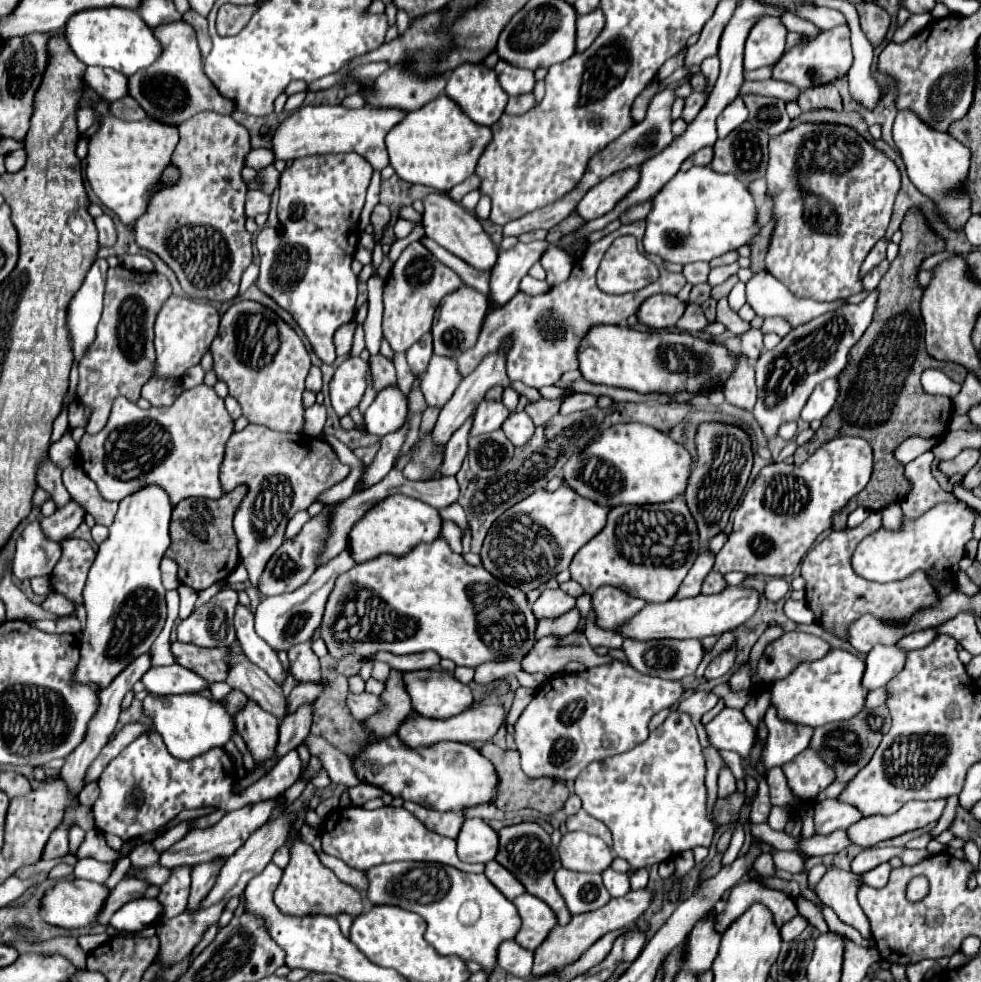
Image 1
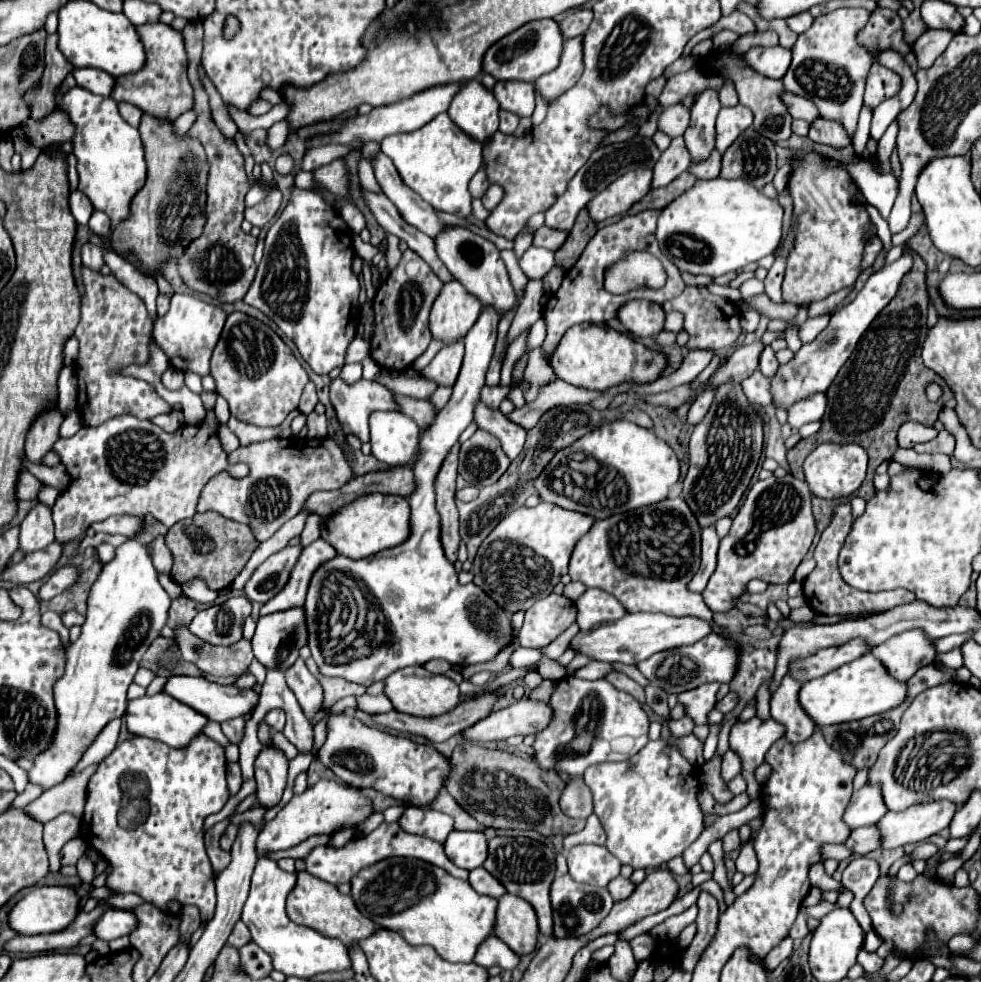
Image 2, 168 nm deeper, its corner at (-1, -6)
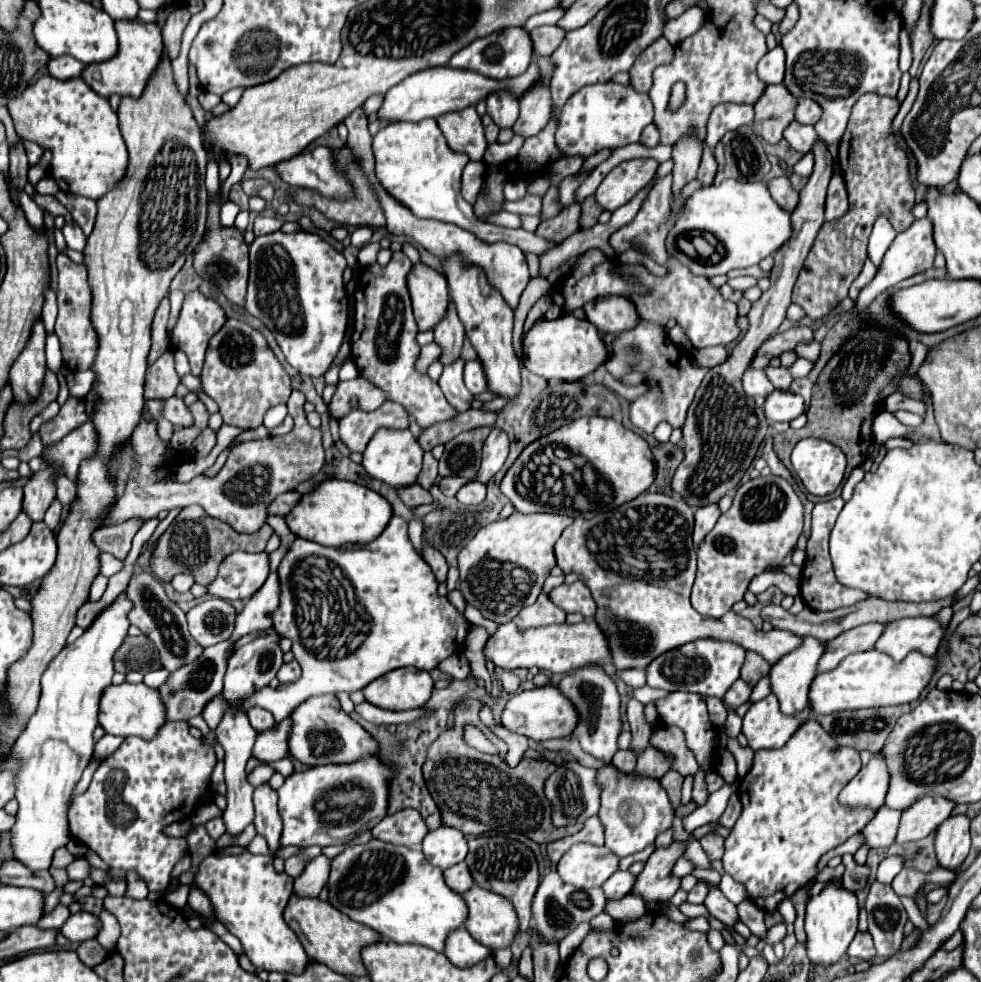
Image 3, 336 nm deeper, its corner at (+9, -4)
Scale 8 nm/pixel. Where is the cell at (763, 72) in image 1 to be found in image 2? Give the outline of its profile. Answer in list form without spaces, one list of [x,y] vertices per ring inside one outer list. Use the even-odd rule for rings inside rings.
[[[691,68],[687,72],[679,72],[667,78],[667,84],[657,100],[661,106],[671,106],[685,96],[697,96],[701,90],[719,89],[721,86],[723,86],[723,78],[718,74],[701,74],[699,70]]]

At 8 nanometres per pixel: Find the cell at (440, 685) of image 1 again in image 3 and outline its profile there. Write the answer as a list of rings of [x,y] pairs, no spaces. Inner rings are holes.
[[[393,670],[371,684],[363,688],[365,700],[385,708],[385,710],[411,710],[411,708],[421,708],[433,694],[433,678],[429,672],[407,672],[403,670]]]

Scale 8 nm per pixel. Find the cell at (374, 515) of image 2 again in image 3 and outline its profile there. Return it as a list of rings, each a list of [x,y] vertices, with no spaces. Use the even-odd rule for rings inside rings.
[[[325,480],[311,494],[305,494],[297,510],[287,514],[287,524],[299,538],[313,540],[329,548],[341,548],[349,544],[373,542],[387,528],[391,516],[391,504],[371,488],[345,480]]]

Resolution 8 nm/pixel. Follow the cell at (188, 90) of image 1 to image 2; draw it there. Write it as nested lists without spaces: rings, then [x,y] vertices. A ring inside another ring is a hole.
[[[163,22],[143,24],[137,28],[137,34],[145,46],[147,60],[139,72],[115,78],[115,92],[111,92],[111,98],[115,102],[135,104],[151,116],[175,120],[193,106],[193,88],[187,78],[187,54],[183,36]]]

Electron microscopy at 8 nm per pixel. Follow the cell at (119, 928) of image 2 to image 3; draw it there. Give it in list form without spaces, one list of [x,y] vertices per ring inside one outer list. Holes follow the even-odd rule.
[[[77,912],[69,916],[69,920],[61,926],[61,934],[67,936],[71,942],[93,940],[101,930],[101,920],[97,914],[91,912]]]

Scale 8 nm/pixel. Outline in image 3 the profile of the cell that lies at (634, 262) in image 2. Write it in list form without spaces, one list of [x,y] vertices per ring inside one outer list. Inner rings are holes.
[[[669,258],[667,263],[668,273],[664,277],[653,276],[645,266],[641,264],[624,264],[621,272],[625,276],[641,278],[641,283],[649,288],[647,294],[629,294],[627,298],[635,304],[639,316],[647,322],[655,322],[665,326],[669,320],[675,320],[689,342],[695,348],[707,348],[707,346],[731,346],[741,330],[737,326],[737,306],[729,300],[725,300],[719,294],[719,288],[711,286],[705,276],[695,276],[687,266],[681,264],[675,258]]]

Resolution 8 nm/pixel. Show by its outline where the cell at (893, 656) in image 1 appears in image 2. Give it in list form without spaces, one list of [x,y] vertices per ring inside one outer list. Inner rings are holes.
[[[919,628],[891,636],[871,652],[885,664],[889,674],[901,682],[909,680],[919,668],[933,664],[937,658],[935,640],[927,638]]]

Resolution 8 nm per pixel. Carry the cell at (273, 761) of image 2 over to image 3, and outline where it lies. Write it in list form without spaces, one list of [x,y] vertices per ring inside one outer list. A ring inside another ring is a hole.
[[[263,782],[261,786],[255,788],[253,804],[257,832],[265,836],[271,850],[277,850],[281,836],[281,816],[277,812],[277,792],[269,786],[269,782]]]

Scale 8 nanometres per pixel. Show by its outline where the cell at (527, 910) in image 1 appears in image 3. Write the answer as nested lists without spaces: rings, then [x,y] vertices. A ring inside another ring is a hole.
[[[473,886],[473,890],[465,892],[463,898],[469,906],[465,928],[473,934],[473,938],[491,950],[509,948],[519,932],[513,904],[509,904],[505,896],[479,886]]]

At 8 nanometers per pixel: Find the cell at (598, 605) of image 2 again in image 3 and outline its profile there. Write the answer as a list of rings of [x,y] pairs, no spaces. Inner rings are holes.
[[[577,580],[575,584],[561,584],[557,586],[549,598],[559,606],[563,608],[567,614],[583,614],[585,618],[595,618],[595,612],[597,612],[597,604],[589,592],[589,588]]]

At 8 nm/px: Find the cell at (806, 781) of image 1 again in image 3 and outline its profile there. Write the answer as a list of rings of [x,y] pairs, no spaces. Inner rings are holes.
[[[809,718],[807,722],[803,722],[795,732],[793,736],[787,740],[787,744],[783,748],[769,748],[769,750],[757,750],[755,752],[755,760],[753,760],[753,766],[751,770],[747,772],[747,776],[739,782],[739,790],[737,794],[741,794],[741,804],[743,804],[743,812],[739,816],[739,820],[735,822],[731,834],[725,838],[725,854],[723,854],[723,866],[725,866],[725,872],[729,876],[733,876],[735,882],[739,882],[741,886],[745,886],[747,890],[747,898],[757,906],[761,908],[763,912],[769,912],[773,914],[777,910],[777,906],[785,900],[785,898],[791,898],[801,886],[807,884],[807,880],[815,874],[815,866],[817,866],[817,860],[831,848],[843,844],[847,838],[855,836],[857,830],[861,830],[861,826],[865,826],[865,822],[869,822],[869,818],[873,818],[873,810],[849,810],[845,806],[839,804],[837,800],[837,794],[841,792],[841,788],[849,782],[849,778],[853,778],[857,772],[861,770],[861,760],[859,760],[859,752],[853,750],[853,748],[847,748],[847,746],[837,746],[837,742],[833,742],[833,738],[829,738],[829,734],[825,734],[825,730],[817,724],[815,718]]]

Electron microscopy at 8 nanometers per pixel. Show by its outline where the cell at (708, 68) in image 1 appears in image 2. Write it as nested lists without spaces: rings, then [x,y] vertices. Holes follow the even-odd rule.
[[[705,90],[697,96],[691,108],[689,128],[683,134],[691,164],[703,162],[715,148],[715,116],[719,108],[721,104],[715,90]]]

